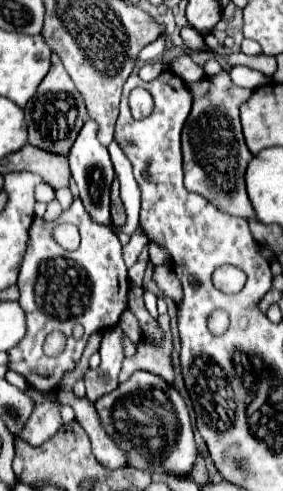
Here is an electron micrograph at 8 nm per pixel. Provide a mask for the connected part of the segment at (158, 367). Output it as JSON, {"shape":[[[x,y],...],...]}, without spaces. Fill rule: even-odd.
{"shape":[[[168,314],[158,316],[158,322],[164,330],[164,344],[160,348],[154,348],[146,338],[142,340],[142,344],[136,348],[136,354],[132,358],[126,358],[122,364],[122,372],[120,372],[120,382],[128,380],[132,376],[132,372],[136,370],[148,370],[154,372],[158,376],[162,376],[168,384],[174,382],[174,366],[172,366],[172,332],[170,332],[170,318]]]}

